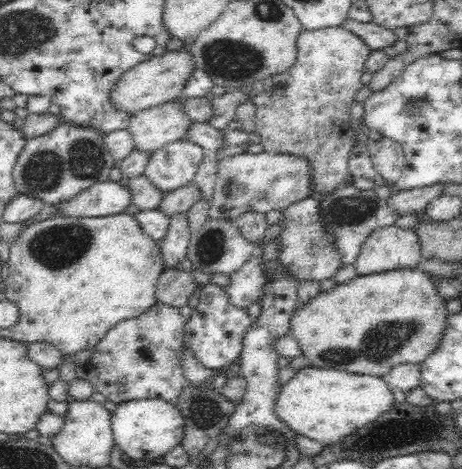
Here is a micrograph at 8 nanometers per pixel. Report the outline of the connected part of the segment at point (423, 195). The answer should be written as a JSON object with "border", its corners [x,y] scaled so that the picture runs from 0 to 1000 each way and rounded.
{"border":[[[944,390],[926,399],[853,409],[838,426],[840,439],[844,439],[857,456],[870,461],[890,454],[916,458],[922,441],[926,441],[926,433],[952,420],[961,399],[961,392]]]}

